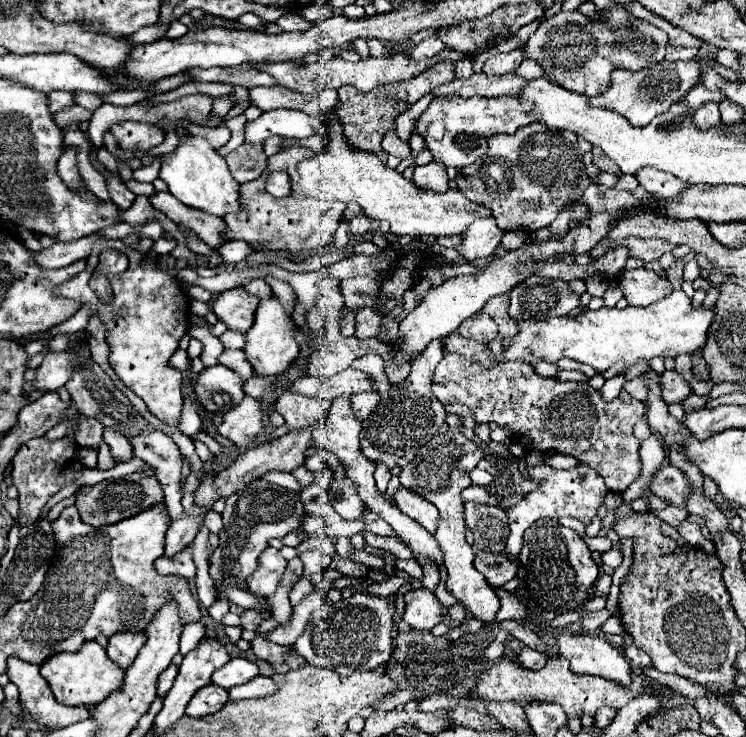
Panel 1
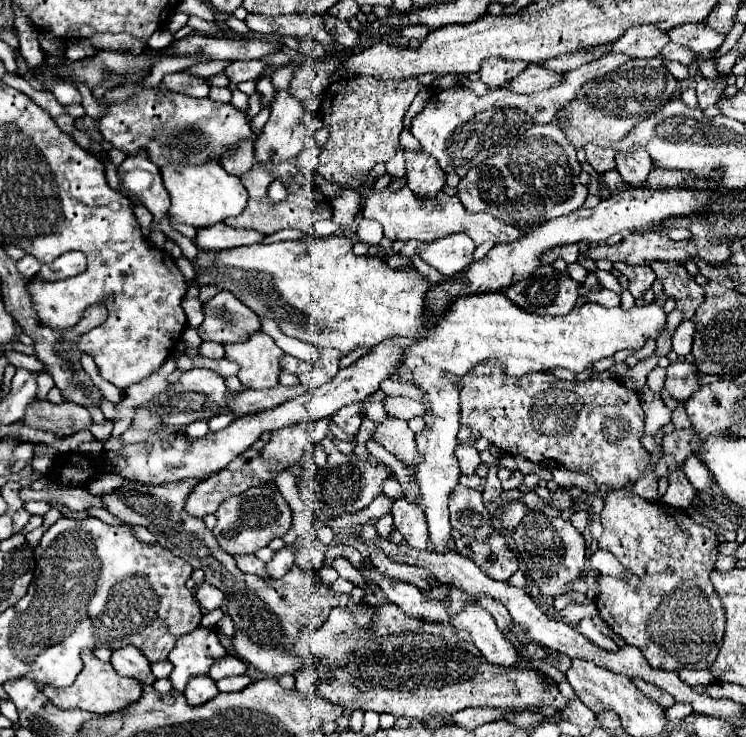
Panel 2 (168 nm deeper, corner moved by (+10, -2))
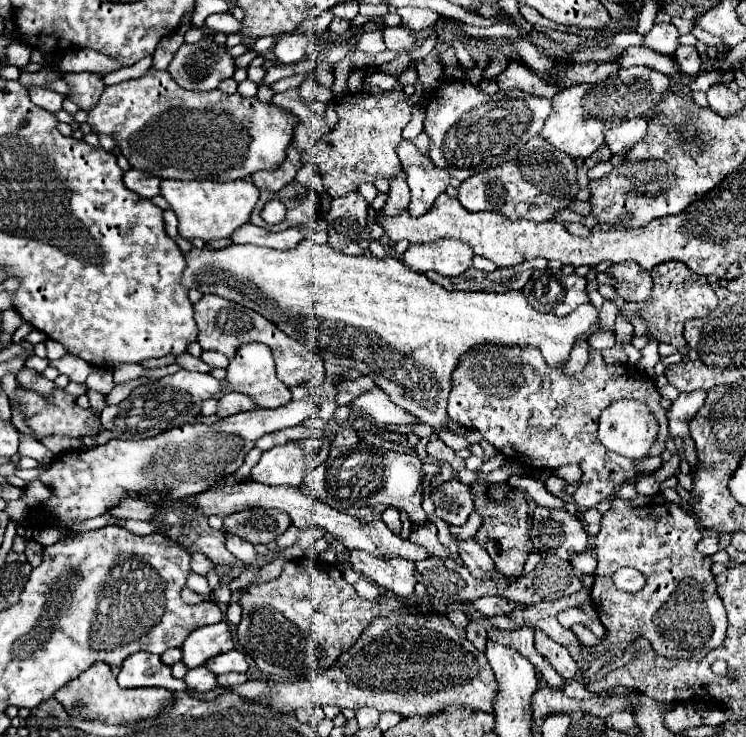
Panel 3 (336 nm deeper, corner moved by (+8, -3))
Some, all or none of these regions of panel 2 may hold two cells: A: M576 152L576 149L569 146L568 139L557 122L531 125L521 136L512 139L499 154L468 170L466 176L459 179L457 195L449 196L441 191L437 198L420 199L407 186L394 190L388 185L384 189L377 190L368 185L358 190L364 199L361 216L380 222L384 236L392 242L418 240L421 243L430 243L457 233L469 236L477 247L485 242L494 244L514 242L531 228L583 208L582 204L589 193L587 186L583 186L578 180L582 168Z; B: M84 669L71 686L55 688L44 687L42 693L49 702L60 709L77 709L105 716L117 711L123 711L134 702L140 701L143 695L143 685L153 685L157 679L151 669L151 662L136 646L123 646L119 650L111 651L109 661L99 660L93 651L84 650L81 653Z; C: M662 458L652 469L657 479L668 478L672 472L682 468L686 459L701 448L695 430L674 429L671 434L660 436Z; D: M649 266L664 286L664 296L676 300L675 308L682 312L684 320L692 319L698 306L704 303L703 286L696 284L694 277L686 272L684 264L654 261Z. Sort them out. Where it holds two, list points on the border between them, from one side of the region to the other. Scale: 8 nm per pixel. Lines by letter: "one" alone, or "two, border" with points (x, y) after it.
A: two, border (457, 194), (459, 202), (468, 211), (484, 211), (503, 219), (507, 223), (529, 228)
B: two, border (109, 661), (119, 675), (131, 677), (142, 685)
C: one
D: one

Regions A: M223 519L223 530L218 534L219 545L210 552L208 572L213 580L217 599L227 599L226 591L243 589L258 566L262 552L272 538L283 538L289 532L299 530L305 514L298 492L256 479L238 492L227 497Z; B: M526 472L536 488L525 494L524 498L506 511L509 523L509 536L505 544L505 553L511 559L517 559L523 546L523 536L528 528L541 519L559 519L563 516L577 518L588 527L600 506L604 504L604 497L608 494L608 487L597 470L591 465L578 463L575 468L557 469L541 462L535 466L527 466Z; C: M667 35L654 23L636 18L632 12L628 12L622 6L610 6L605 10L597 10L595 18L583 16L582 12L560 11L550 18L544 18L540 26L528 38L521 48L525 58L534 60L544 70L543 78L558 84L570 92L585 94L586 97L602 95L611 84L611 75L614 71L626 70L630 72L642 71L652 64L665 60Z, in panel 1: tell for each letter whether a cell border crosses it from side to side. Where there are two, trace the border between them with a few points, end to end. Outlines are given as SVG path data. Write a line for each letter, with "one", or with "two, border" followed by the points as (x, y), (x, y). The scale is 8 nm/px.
A: one
B: one
C: one

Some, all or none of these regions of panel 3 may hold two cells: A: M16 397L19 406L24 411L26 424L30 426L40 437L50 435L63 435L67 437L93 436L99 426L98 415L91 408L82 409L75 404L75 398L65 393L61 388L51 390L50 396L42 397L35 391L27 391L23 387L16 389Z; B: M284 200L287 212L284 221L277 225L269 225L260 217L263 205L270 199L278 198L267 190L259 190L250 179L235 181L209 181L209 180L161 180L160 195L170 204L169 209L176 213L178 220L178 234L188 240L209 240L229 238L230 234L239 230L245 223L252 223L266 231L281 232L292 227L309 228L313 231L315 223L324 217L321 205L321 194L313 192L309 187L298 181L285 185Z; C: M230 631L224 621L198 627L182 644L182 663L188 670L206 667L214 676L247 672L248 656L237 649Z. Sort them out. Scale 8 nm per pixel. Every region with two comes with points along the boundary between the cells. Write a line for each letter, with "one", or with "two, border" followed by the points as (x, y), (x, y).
A: one
B: two, border (259, 190), (256, 204), (248, 218), (249, 221)
C: two, border (236, 647), (210, 657), (202, 665)

